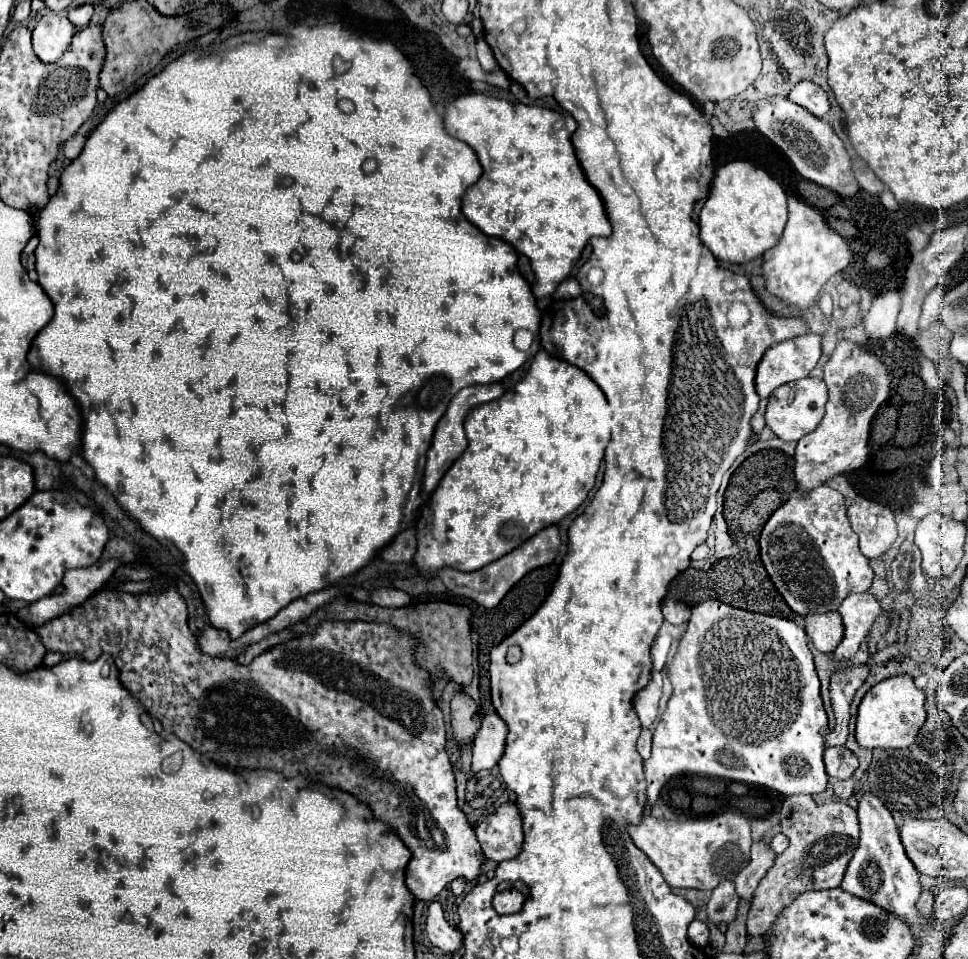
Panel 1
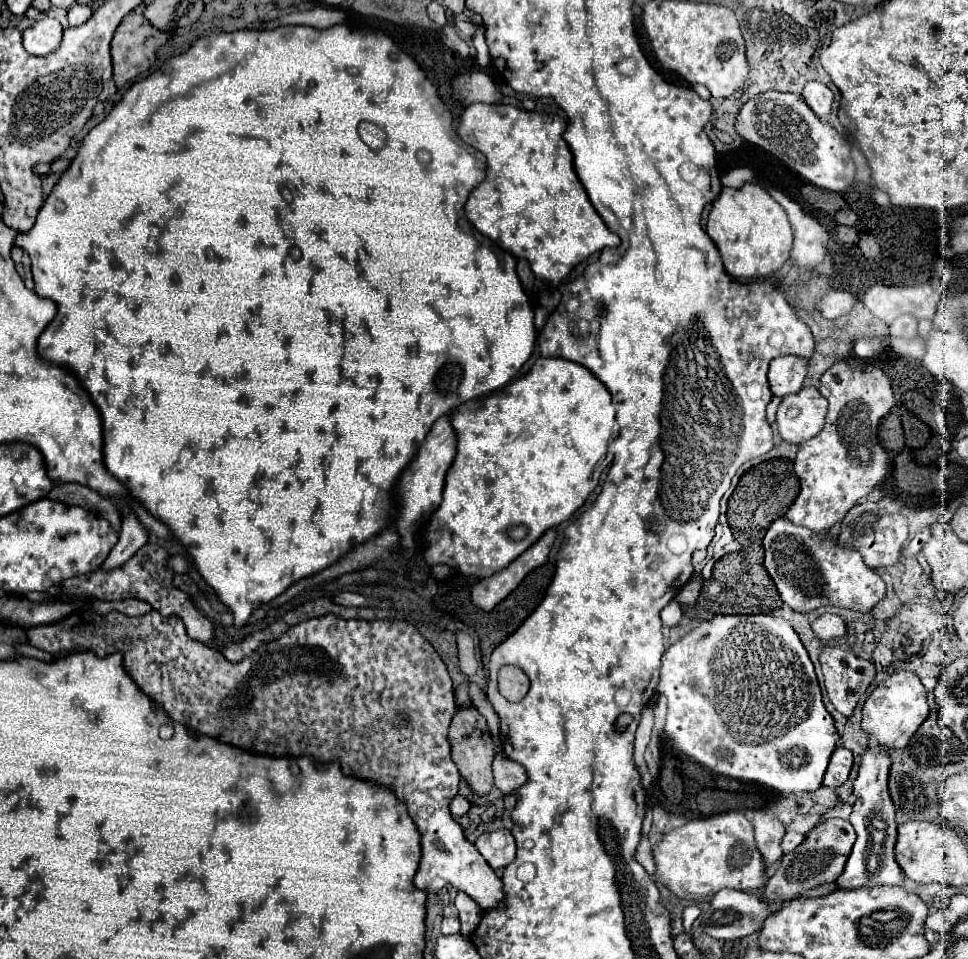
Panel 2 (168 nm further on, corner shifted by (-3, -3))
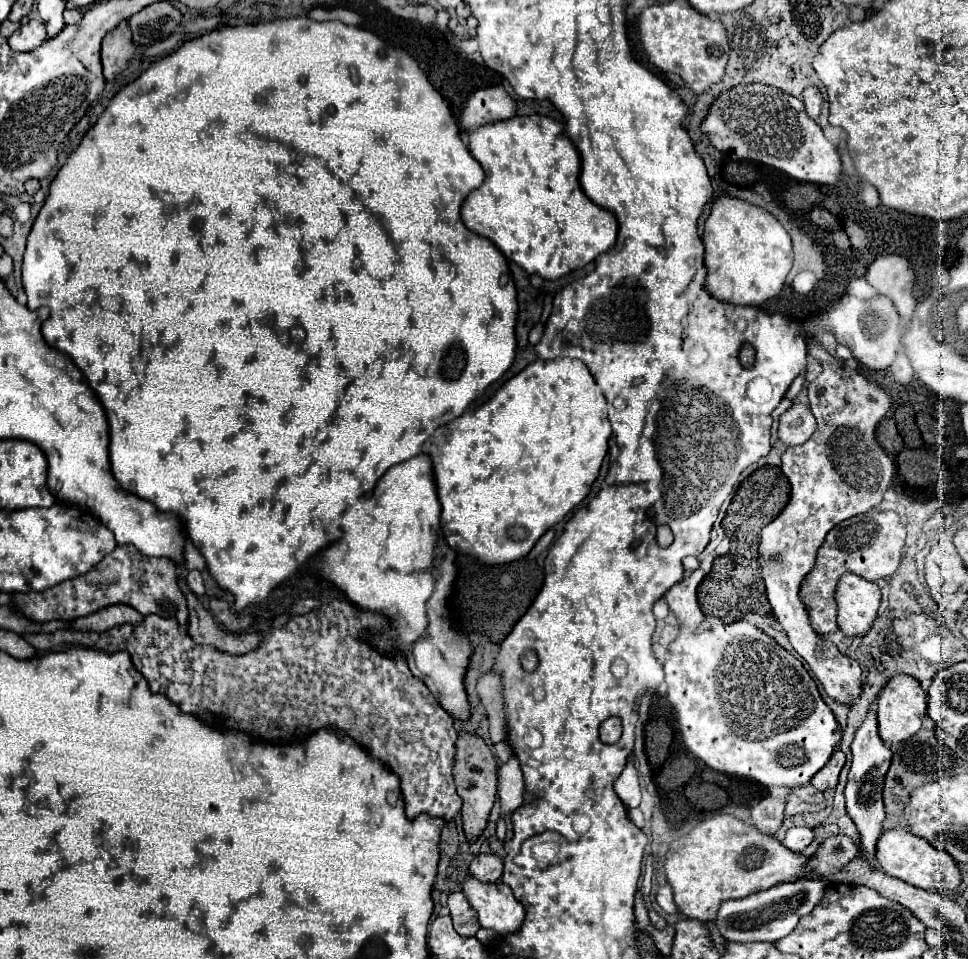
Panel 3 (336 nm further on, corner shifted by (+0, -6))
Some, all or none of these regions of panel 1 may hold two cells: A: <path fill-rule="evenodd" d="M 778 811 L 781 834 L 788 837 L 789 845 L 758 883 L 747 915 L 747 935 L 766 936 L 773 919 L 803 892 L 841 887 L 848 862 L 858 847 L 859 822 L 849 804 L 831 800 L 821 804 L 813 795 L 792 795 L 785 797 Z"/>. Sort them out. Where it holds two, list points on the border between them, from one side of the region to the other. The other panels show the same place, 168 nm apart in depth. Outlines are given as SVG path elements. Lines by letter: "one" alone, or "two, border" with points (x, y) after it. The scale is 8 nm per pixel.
A: one

